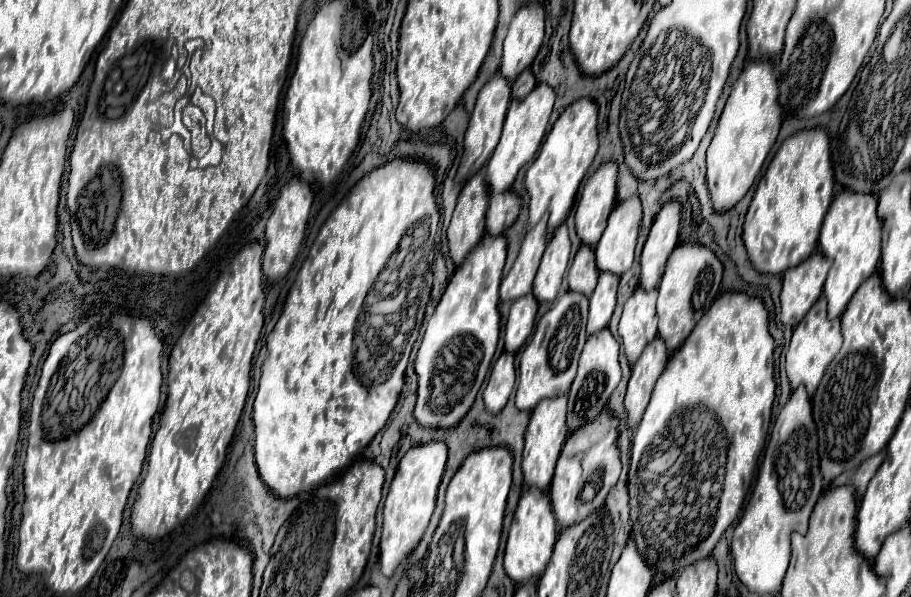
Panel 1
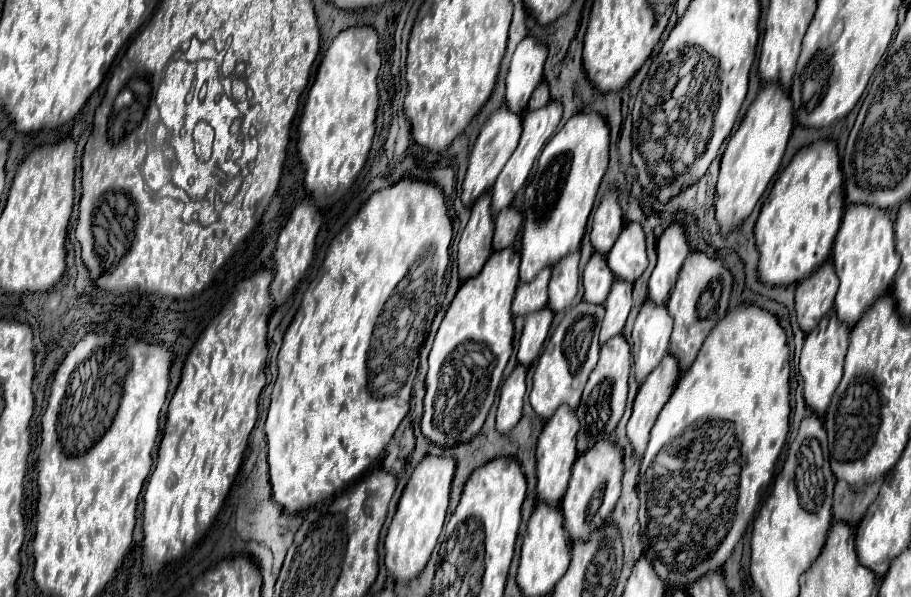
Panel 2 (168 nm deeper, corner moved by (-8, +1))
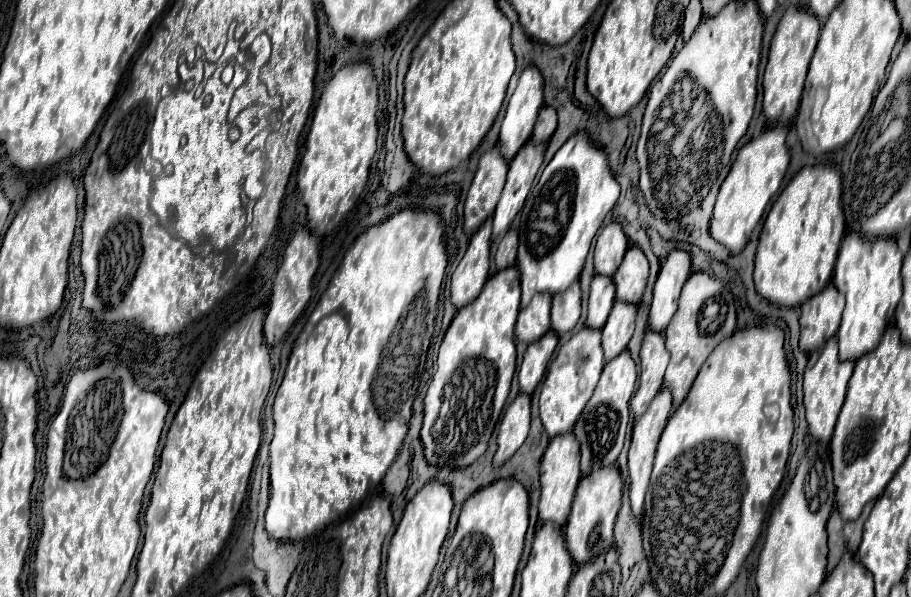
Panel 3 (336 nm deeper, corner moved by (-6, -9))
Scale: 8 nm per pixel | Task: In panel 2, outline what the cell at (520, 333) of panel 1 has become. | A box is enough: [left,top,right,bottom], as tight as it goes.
[518,307,554,367]

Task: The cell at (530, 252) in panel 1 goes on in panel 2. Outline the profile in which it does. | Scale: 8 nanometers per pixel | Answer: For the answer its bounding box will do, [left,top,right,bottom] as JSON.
[512,269,550,317]

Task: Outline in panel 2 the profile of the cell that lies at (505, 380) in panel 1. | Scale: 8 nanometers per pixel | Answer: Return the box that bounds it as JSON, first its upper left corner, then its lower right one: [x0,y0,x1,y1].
[496,365,526,435]

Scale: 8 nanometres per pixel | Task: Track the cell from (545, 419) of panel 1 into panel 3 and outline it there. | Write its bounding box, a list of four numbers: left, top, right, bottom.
[540,433,580,525]

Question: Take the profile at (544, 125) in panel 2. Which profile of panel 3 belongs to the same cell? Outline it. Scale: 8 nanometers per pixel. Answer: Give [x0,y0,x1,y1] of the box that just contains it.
[492,139,548,237]

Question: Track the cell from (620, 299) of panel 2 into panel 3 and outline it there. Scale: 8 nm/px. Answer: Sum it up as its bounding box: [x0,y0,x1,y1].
[602,301,636,361]

